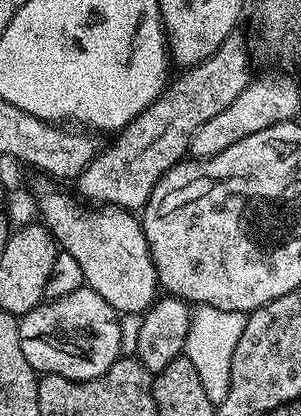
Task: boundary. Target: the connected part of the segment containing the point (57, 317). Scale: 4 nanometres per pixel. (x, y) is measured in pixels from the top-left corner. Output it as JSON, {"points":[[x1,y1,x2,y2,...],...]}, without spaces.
{"points":[[81,287,62,295,62,299,44,301,19,318,22,355,37,374,53,373,75,381,89,381,102,375,122,356,120,317,102,295]]}

